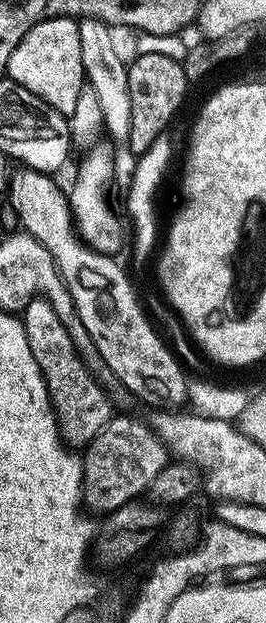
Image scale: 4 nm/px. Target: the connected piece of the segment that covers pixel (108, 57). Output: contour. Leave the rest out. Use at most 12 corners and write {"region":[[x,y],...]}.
{"region":[[96,18],[79,23],[87,84],[106,135],[131,141],[126,61],[114,31]]}

